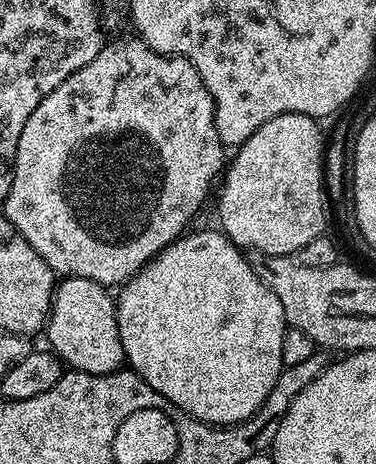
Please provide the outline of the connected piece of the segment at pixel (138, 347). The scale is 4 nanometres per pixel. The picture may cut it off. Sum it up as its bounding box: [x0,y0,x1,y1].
[116,229,286,427]

